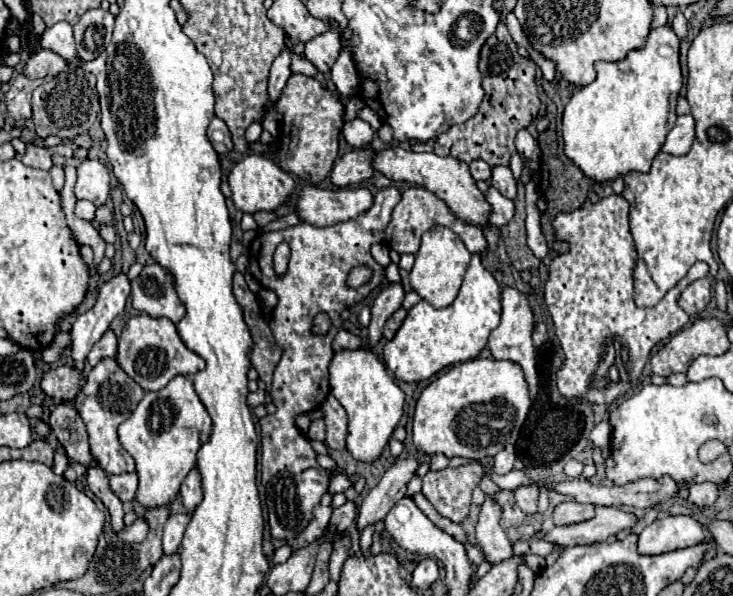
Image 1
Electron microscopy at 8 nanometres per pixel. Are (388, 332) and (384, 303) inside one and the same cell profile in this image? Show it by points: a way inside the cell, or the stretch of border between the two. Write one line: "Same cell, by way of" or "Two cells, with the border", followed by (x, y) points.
Two cells, with the border (383, 336), (382, 329), (384, 323), (388, 320), (388, 317), (391, 317), (402, 306)

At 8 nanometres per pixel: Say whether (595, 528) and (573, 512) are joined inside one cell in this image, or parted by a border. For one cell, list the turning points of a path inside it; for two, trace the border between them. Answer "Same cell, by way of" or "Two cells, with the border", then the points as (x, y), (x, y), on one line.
Two cells, with the border (563, 528), (571, 524), (583, 523), (589, 521), (590, 519), (593, 519), (593, 516), (595, 515), (595, 506)

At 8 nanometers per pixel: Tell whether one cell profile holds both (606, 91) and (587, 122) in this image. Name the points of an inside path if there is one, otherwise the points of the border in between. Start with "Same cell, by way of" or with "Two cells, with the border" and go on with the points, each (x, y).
Same cell, by way of (590, 110)

